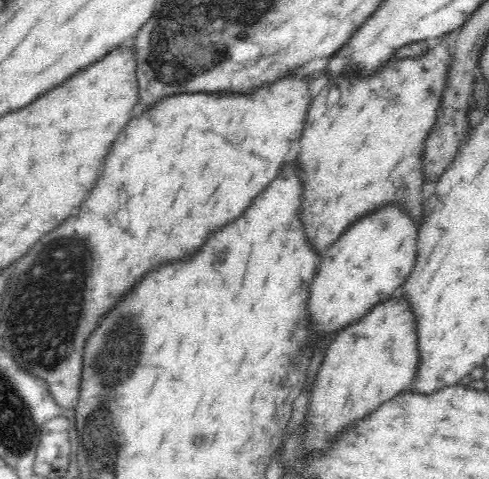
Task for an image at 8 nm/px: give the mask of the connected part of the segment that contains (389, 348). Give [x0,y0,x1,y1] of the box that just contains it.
[306,295,420,449]

